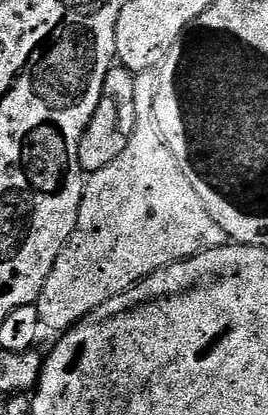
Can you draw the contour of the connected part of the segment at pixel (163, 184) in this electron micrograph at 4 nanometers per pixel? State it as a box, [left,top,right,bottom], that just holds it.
[35,68,225,331]

